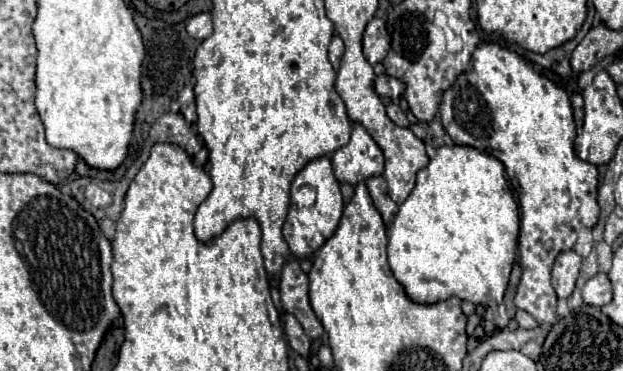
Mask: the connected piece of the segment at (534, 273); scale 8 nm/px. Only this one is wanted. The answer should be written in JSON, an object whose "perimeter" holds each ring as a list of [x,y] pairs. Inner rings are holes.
{"perimeter":[[[487,42],[487,44],[481,44],[477,46],[477,50],[471,54],[471,62],[473,62],[473,68],[469,72],[463,72],[455,84],[443,92],[443,98],[441,98],[441,104],[439,104],[439,116],[441,116],[441,124],[445,128],[445,132],[453,138],[455,144],[465,144],[465,146],[473,146],[485,154],[491,154],[495,156],[497,160],[503,162],[505,166],[505,172],[507,172],[507,178],[511,182],[511,188],[515,190],[517,198],[519,198],[519,204],[521,204],[521,234],[519,234],[519,262],[521,262],[521,268],[523,268],[523,276],[521,276],[521,282],[519,282],[519,288],[517,288],[517,294],[515,294],[515,306],[521,308],[521,310],[527,310],[537,322],[555,322],[555,304],[557,304],[557,294],[553,292],[553,286],[551,286],[551,266],[553,266],[553,260],[559,252],[563,250],[569,250],[573,248],[575,240],[577,240],[577,234],[581,228],[593,228],[593,224],[597,224],[597,216],[599,216],[599,208],[597,208],[597,184],[599,184],[599,172],[597,172],[597,166],[591,164],[591,162],[585,162],[581,158],[577,158],[575,154],[575,148],[573,148],[573,142],[575,142],[575,122],[573,122],[573,110],[571,110],[571,100],[567,96],[567,92],[559,86],[555,86],[549,78],[545,78],[541,72],[537,72],[527,60],[523,60],[521,56],[517,56],[515,52],[507,50],[507,48],[501,48],[499,44],[493,44],[493,42]],[[547,240],[553,240],[553,248],[545,248],[545,242]]]}

